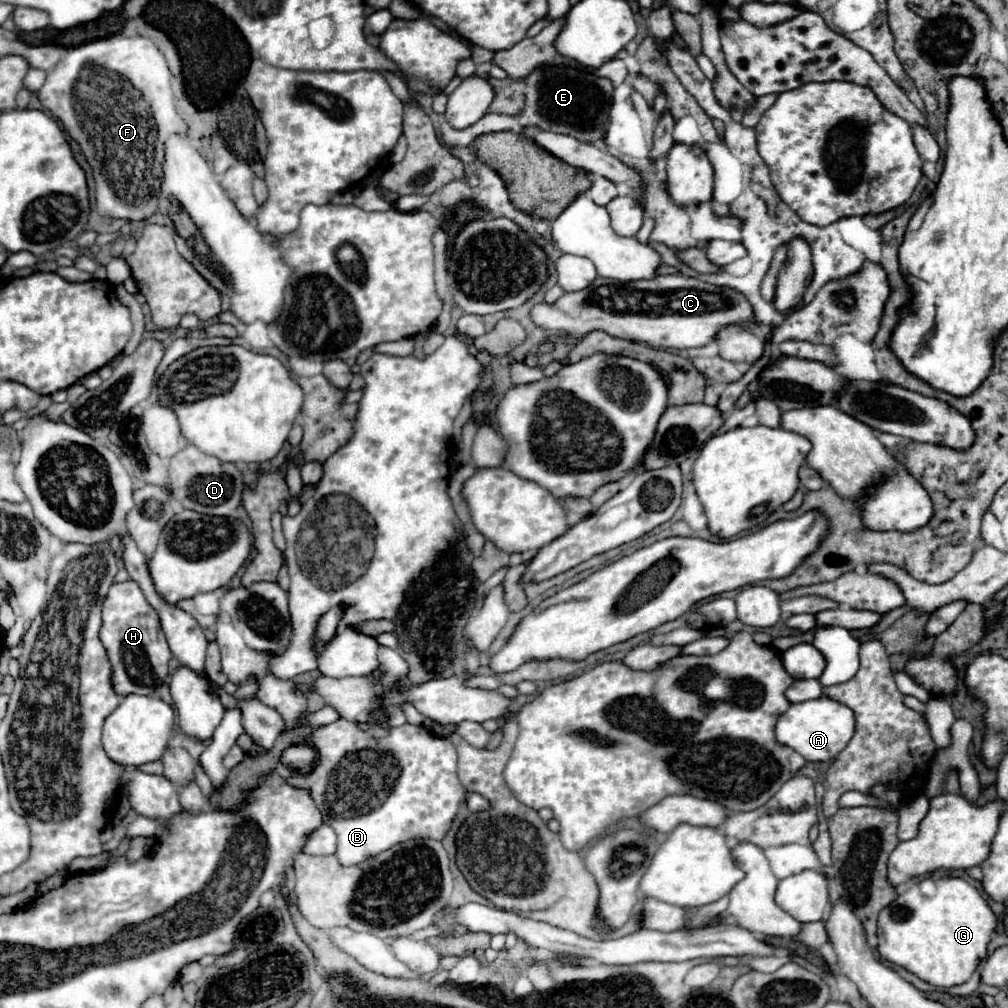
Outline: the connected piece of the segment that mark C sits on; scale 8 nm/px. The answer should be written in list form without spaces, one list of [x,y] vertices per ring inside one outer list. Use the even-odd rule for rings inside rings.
[[[669,274],[669,276],[655,276],[651,280],[637,280],[631,282],[633,290],[651,292],[651,294],[665,294],[669,298],[669,310],[659,314],[639,314],[639,312],[615,312],[603,310],[599,304],[591,304],[591,286],[579,292],[565,292],[557,302],[535,304],[529,312],[531,320],[543,330],[565,332],[569,338],[583,338],[589,332],[603,330],[613,338],[633,340],[633,342],[647,342],[655,348],[699,348],[713,342],[713,332],[721,328],[721,324],[745,324],[745,328],[753,326],[753,310],[749,302],[739,292],[731,288],[719,288],[705,284],[701,280],[689,280],[687,276]]]

